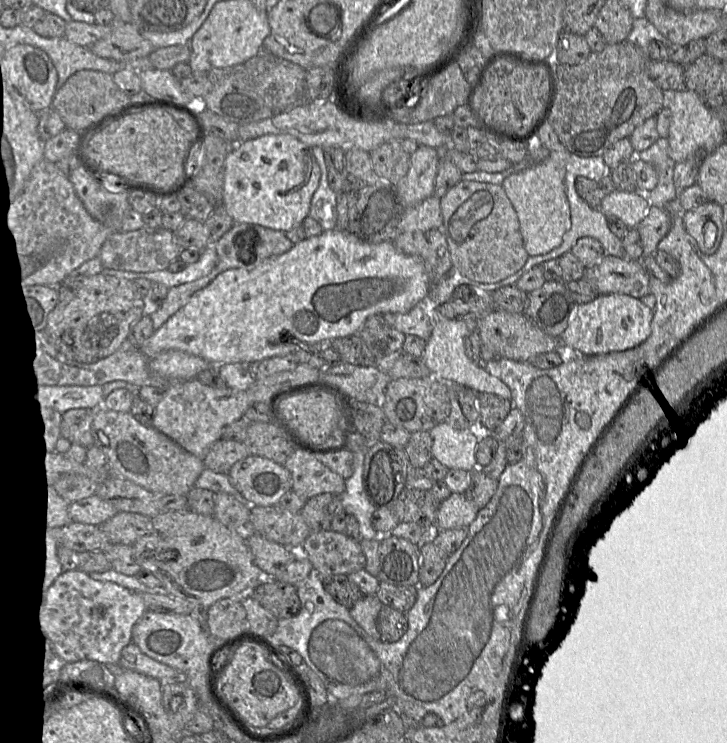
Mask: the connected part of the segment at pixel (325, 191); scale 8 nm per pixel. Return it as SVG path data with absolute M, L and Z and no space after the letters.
M312 146L311 152L320 169L319 185L313 194L309 217L319 223L324 230L337 228L336 192L329 186L328 169L324 161L323 148Z

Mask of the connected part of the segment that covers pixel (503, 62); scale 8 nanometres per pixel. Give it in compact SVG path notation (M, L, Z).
M502 57L486 71L482 84L474 92L472 107L484 126L499 132L525 136L534 130L545 113L549 97L548 73L544 67L524 65Z

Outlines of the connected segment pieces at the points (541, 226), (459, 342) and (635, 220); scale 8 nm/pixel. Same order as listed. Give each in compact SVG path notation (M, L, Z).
M561 144L551 150L544 161L507 176L502 183L517 213L524 247L529 256L546 254L558 247L570 228L570 206L564 182L570 155Z
M435 309L435 313L433 313L432 332L429 338L426 340L426 347L422 355L424 363L434 377L447 382L449 385L462 385L472 389L476 393L487 392L496 394L503 398L511 399L511 391L502 380L489 374L482 363L476 363L466 355L465 338L470 334L474 334L473 322L467 321L465 319L448 319L442 317L436 313Z
M615 190L602 199L599 208L606 217L616 217L631 229L636 228L650 206L646 194L640 191Z

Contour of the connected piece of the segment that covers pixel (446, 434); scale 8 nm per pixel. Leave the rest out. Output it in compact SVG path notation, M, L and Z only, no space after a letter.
M443 422L429 431L433 440L432 457L450 469L472 472L477 467L478 426L456 429Z

